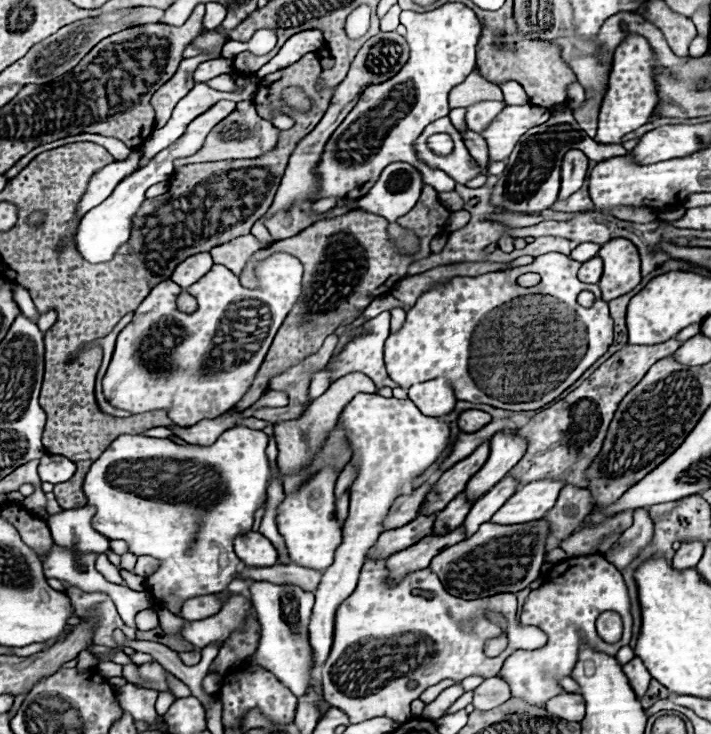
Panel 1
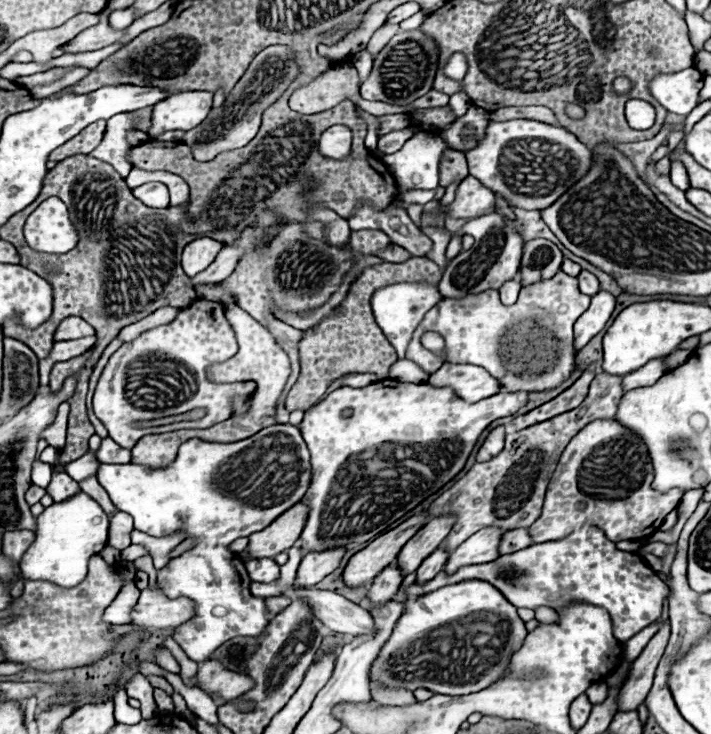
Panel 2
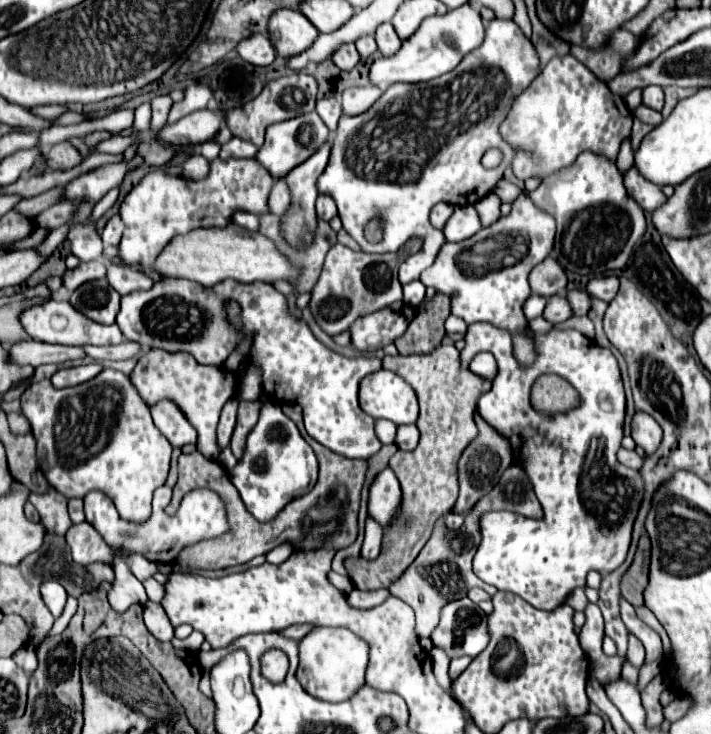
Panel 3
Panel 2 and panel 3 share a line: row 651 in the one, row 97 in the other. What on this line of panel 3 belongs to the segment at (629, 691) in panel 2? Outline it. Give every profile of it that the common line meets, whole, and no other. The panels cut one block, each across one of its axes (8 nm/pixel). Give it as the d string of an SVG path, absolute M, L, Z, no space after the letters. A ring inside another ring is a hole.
M658 86L644 88L642 90L642 104L660 112L662 106L664 106L664 92L662 92L662 88L658 88Z

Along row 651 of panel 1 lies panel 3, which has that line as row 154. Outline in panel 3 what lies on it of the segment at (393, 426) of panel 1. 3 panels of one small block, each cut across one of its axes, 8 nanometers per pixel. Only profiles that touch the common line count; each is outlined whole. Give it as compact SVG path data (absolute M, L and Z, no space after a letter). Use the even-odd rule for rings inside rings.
M328 140L308 162L302 162L296 166L296 170L290 170L286 174L288 186L292 190L292 204L294 208L286 214L282 232L286 240L292 246L306 246L312 240L312 234L316 230L316 212L314 212L314 202L316 202L316 180L324 172L330 156L332 140Z

